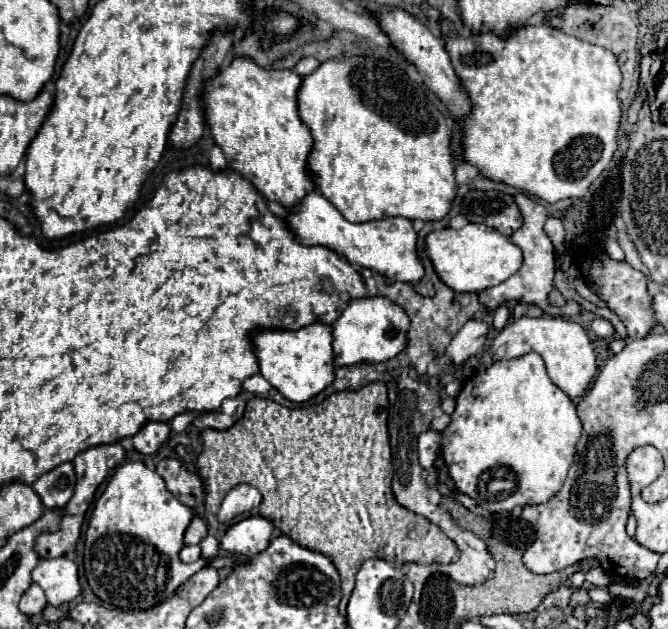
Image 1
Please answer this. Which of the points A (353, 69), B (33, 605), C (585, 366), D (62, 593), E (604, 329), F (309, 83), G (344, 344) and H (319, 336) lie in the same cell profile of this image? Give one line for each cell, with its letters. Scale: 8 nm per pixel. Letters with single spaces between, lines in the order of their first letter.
A F
B
C
D
E
G
H

